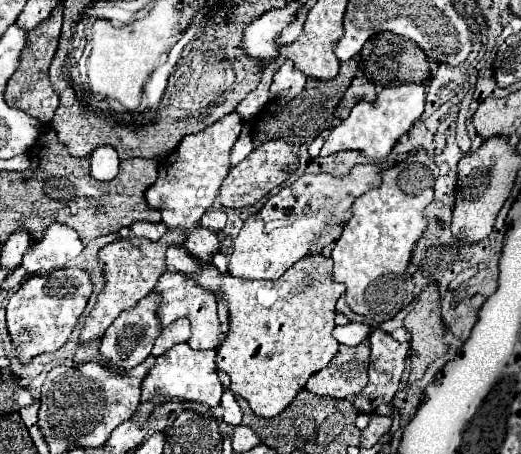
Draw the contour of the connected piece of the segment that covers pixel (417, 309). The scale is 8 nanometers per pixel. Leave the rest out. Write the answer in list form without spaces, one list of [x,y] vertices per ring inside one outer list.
[[[429,284],[421,290],[421,294],[415,298],[409,314],[405,316],[405,328],[411,334],[411,374],[409,374],[409,384],[415,384],[427,370],[427,366],[441,358],[447,352],[447,344],[443,342],[445,326],[441,322],[441,306],[439,306],[439,290],[437,284]]]

